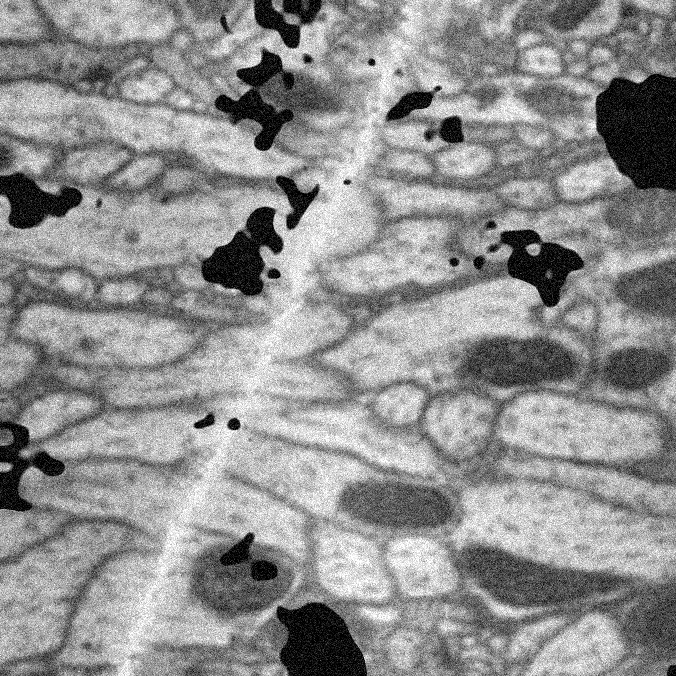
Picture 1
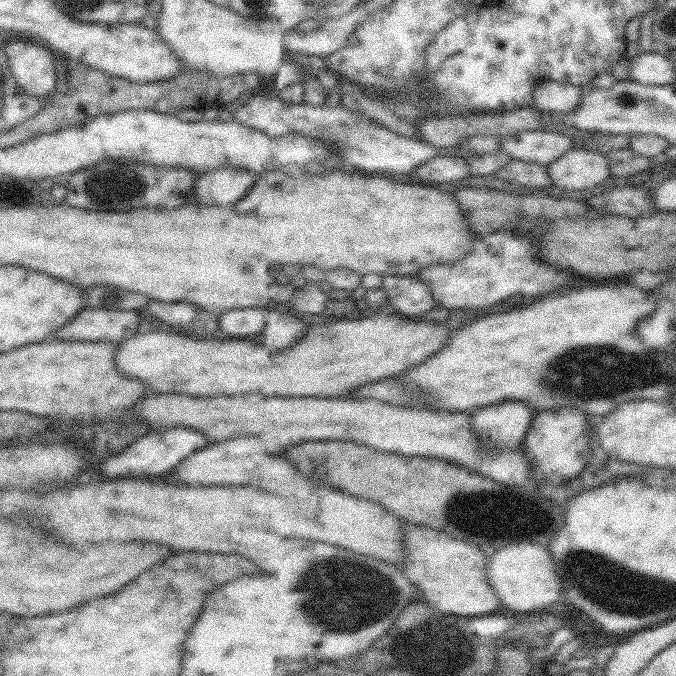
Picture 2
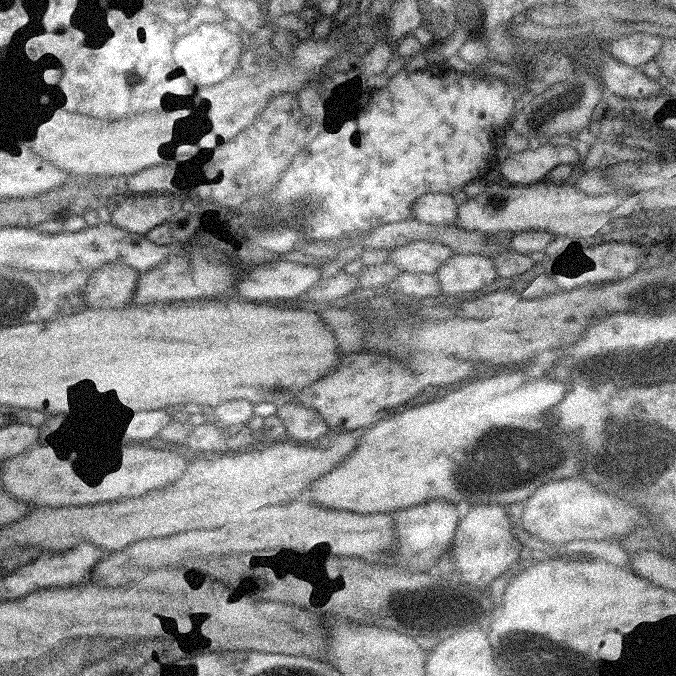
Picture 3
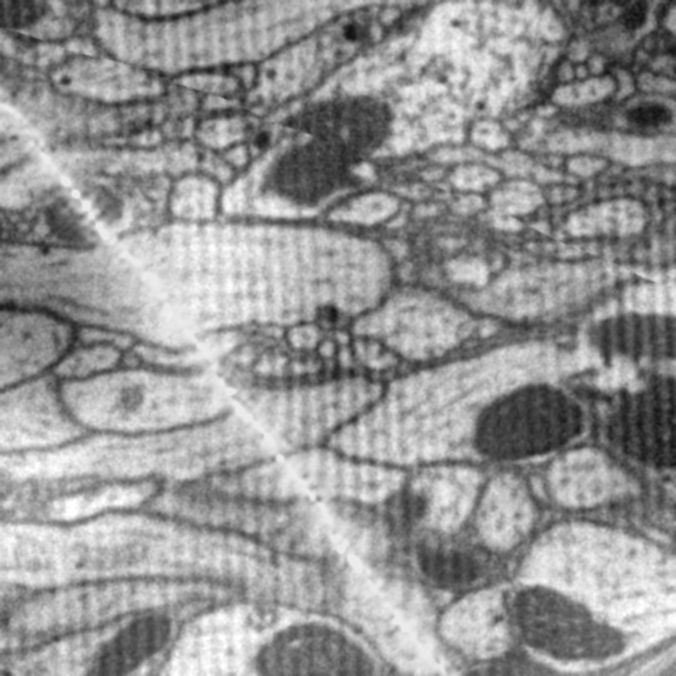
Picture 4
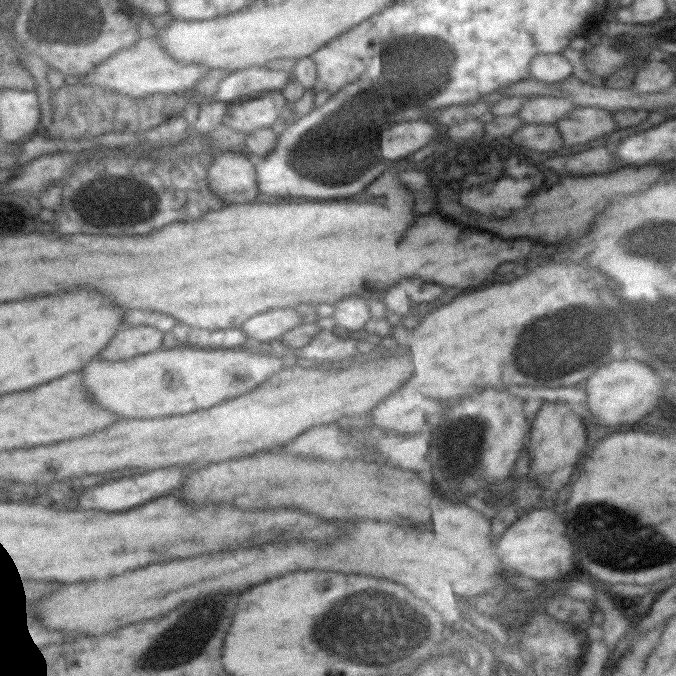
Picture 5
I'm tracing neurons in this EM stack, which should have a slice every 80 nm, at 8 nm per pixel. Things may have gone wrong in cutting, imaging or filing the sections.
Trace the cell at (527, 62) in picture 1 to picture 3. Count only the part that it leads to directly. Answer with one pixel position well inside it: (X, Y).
(529, 166)

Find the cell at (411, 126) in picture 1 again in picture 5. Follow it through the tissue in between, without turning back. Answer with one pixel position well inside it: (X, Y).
(541, 109)

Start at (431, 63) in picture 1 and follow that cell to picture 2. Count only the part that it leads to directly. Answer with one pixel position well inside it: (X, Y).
(553, 97)

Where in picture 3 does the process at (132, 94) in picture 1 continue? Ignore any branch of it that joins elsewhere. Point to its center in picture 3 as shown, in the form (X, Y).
(140, 215)

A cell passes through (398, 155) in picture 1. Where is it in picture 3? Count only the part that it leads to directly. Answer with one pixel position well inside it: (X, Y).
(418, 285)

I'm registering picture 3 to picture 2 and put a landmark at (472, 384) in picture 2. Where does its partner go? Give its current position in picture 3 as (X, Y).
(400, 481)

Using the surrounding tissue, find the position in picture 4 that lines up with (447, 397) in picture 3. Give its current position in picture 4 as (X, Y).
(485, 353)

